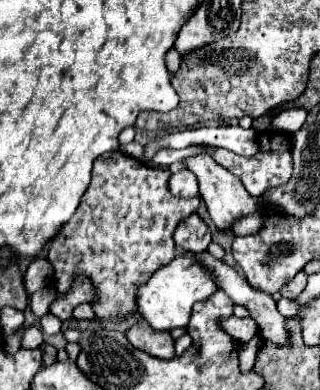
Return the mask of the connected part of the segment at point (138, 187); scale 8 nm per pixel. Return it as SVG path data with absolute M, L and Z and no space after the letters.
M121 151L97 157L93 163L91 185L87 187L75 215L67 221L67 225L61 225L59 233L49 245L47 259L55 269L55 287L59 291L67 291L75 273L85 273L99 293L99 301L93 303L93 311L99 319L113 321L135 315L135 289L143 285L151 273L155 273L155 269L167 265L167 261L173 259L173 231L183 217L195 213L199 207L199 197L179 199L171 195L167 187L169 175L169 169L153 169Z

